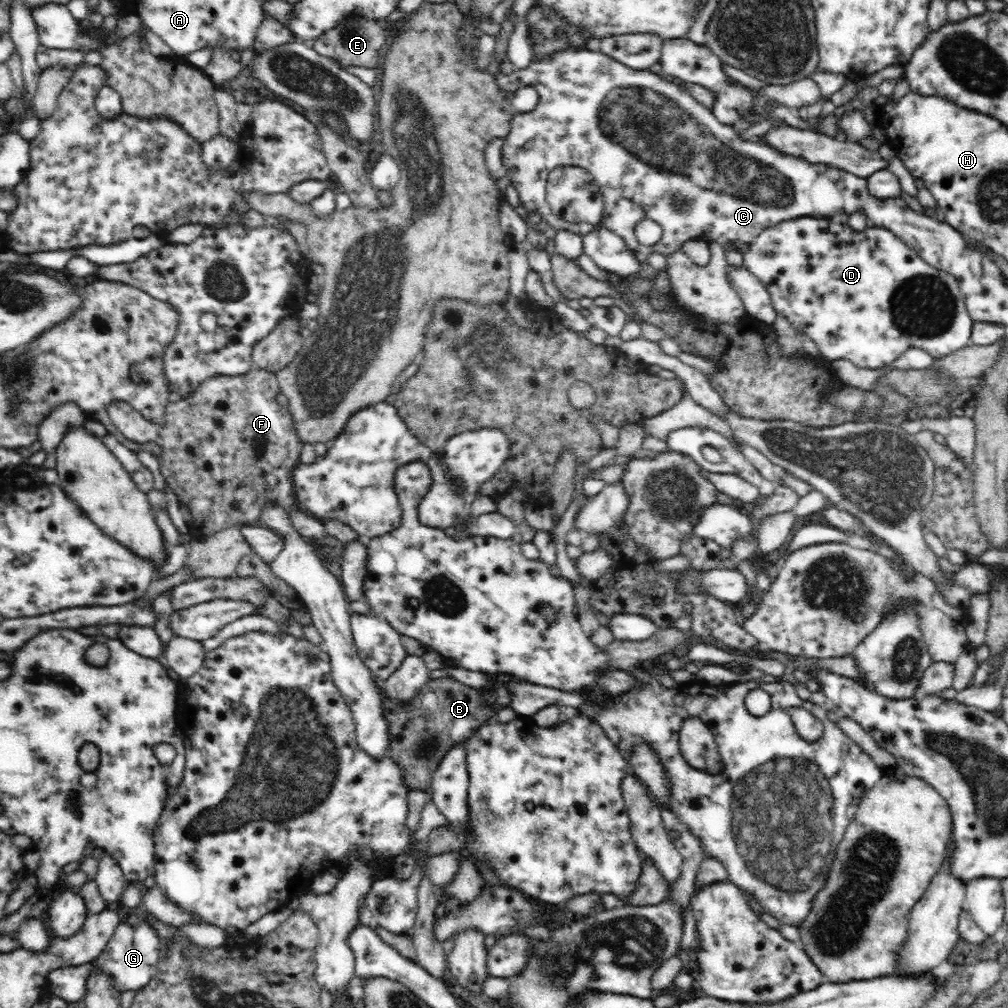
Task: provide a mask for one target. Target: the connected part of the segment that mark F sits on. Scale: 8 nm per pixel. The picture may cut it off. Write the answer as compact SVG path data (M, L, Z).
M255 367L243 375L214 375L209 379L204 380L204 382L201 382L200 386L198 386L193 393L188 394L185 398L178 398L170 403L169 406L166 406L166 414L164 418L162 418L162 422L158 422L158 424L147 421L128 403L114 401L107 406L107 413L112 424L116 426L126 438L129 438L134 442L153 442L162 447L163 456L159 458L158 466L160 474L164 477L165 483L168 486L167 490L174 493L179 498L179 501L184 504L184 508L190 508L194 520L203 520L202 530L190 530L192 538L206 538L212 536L213 534L216 534L216 531L225 529L226 526L244 526L250 523L256 523L258 521L258 516L260 516L260 510L262 510L262 506L264 506L266 502L273 502L273 504L281 506L288 513L293 527L307 540L318 539L328 535L323 523L316 518L312 518L310 514L300 510L298 503L296 503L296 495L294 495L294 485L292 484L291 473L294 466L300 461L300 451L303 442L297 435L293 423L290 421L288 409L284 408L276 401L276 398L278 398L278 392L281 391L279 385L275 373Z

